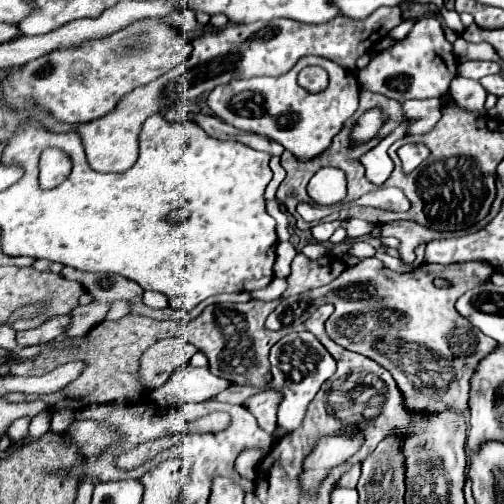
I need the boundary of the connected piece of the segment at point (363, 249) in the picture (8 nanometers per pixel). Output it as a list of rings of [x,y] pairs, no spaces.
[[[356,240],[350,248],[348,254],[354,254],[354,256],[374,256],[376,254],[376,248],[370,244],[370,242],[364,242],[364,240]]]

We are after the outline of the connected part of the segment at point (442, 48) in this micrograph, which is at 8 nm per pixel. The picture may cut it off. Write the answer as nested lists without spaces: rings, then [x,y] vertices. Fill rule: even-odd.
[[[426,16],[416,20],[412,32],[400,40],[398,44],[378,52],[370,64],[356,72],[362,90],[378,92],[398,102],[410,98],[438,98],[442,92],[448,90],[452,78],[458,74],[458,60],[454,56],[452,44],[446,40],[440,22],[434,16]]]

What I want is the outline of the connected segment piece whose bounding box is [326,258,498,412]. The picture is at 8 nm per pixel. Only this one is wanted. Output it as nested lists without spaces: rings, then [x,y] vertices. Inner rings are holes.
[[[366,258],[356,268],[348,268],[346,272],[342,272],[334,284],[326,286],[326,300],[332,300],[332,304],[336,308],[334,314],[326,320],[326,334],[336,344],[340,344],[342,348],[348,348],[352,352],[366,350],[366,342],[382,342],[382,338],[394,338],[394,342],[422,342],[422,346],[426,346],[426,350],[434,350],[434,354],[438,354],[438,358],[442,358],[442,362],[450,362],[450,370],[454,370],[454,382],[450,382],[450,390],[446,390],[446,402],[454,402],[454,406],[442,406],[442,410],[454,408],[458,412],[464,412],[468,408],[470,374],[474,372],[474,366],[478,364],[478,360],[482,356],[486,356],[492,350],[492,346],[498,346],[498,344],[492,338],[488,338],[486,334],[482,334],[480,330],[476,330],[474,326],[470,326],[470,322],[466,322],[456,312],[454,302],[466,290],[486,284],[488,276],[492,272],[494,272],[494,268],[486,266],[486,262],[466,262],[464,272],[458,272],[454,276],[450,274],[450,268],[432,266],[432,264],[424,264],[422,270],[418,270],[414,274],[400,274],[400,272],[388,270],[378,258]],[[436,276],[458,278],[458,282],[452,282],[450,286],[436,286],[434,284]]]

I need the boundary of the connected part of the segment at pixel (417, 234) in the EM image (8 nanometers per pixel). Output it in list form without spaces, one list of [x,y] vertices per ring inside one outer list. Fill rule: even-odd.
[[[410,220],[382,224],[380,230],[384,236],[394,236],[400,240],[398,254],[400,254],[400,262],[404,262],[404,264],[412,264],[416,260],[412,254],[412,248],[418,244],[418,238],[422,238],[422,232],[434,232],[434,230],[428,230],[428,228],[424,228],[416,222],[410,222]]]

